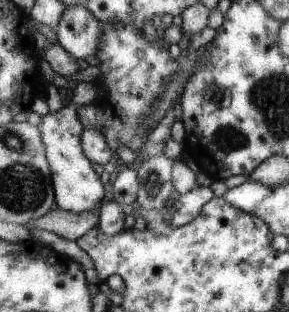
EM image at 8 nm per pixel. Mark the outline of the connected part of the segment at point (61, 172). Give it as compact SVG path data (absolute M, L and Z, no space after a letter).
M70 102L58 111L49 111L41 116L42 120L38 127L51 165L51 174L54 176L55 204L62 210L79 213L91 209L94 205L100 205L100 200L104 198L104 186L90 164L91 159L84 156L84 128L77 114L77 107Z

